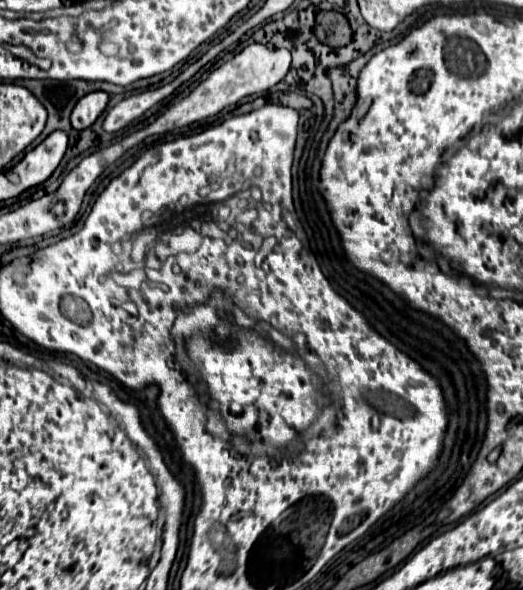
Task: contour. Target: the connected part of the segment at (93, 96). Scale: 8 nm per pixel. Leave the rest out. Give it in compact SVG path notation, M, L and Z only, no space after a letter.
M93 91L81 97L81 101L77 101L77 105L73 107L71 125L75 129L87 129L103 113L103 109L107 107L107 101L109 101L109 95L105 91Z

